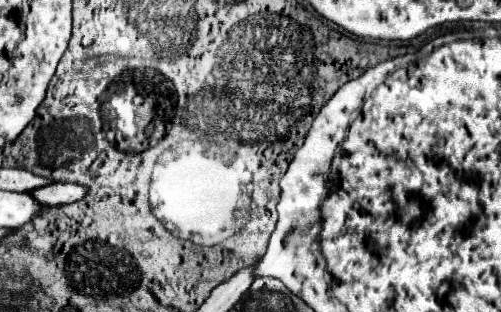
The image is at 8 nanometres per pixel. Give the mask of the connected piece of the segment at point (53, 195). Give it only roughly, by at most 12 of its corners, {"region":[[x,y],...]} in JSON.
{"region":[[48,184],[36,188],[40,204],[58,206],[82,200],[84,186]]}

